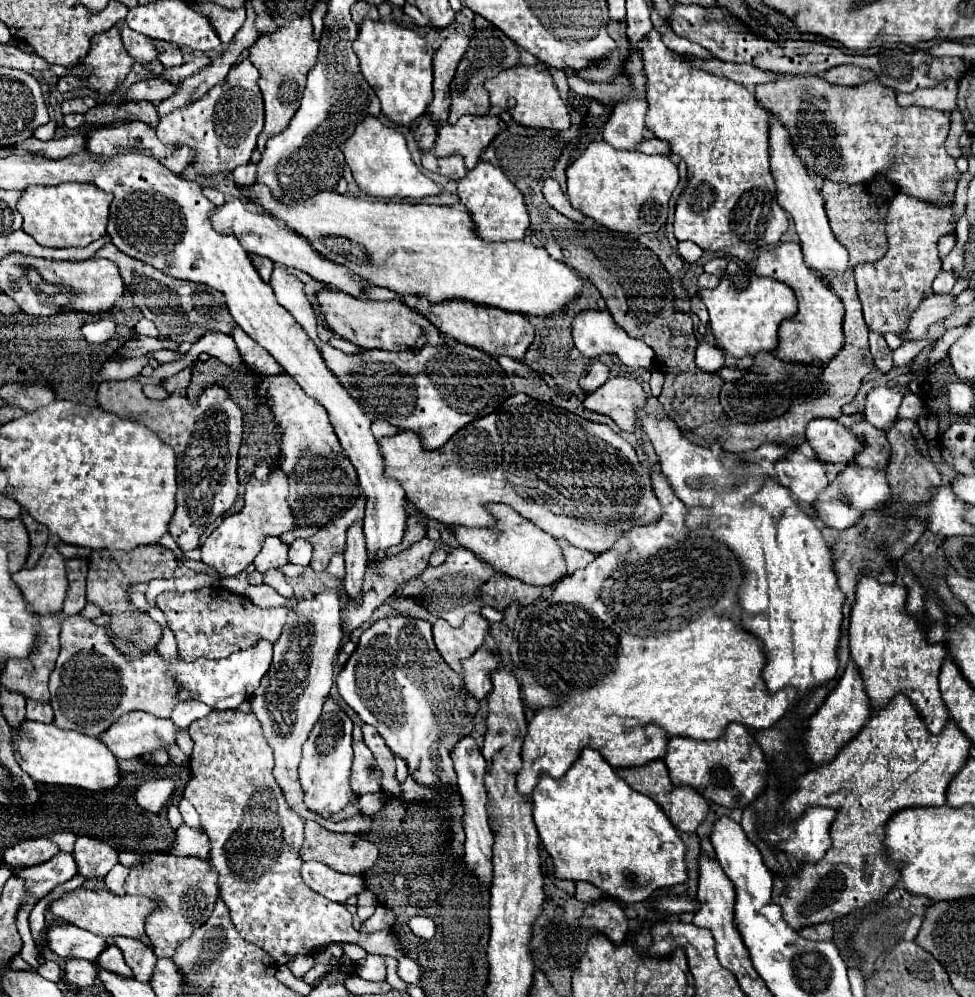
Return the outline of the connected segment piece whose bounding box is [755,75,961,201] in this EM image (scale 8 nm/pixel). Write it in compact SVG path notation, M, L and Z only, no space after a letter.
M783 77L781 81L773 81L769 85L757 85L755 89L755 97L757 101L771 109L781 121L783 125L789 129L791 133L791 143L795 147L795 153L803 159L803 163L813 169L817 175L821 175L823 179L831 179L831 181L839 181L839 183L867 183L871 181L875 175L885 175L891 183L895 183L899 187L899 191L903 191L905 195L911 195L911 197L917 197L917 199L923 199L923 201L941 201L943 197L943 189L941 185L945 181L959 181L959 171L955 167L955 159L947 155L943 143L947 139L947 133L949 133L949 115L947 113L941 113L941 111L933 111L933 109L925 109L925 107L899 107L897 101L895 101L895 91L889 89L889 87L883 87L881 83L865 83L865 85L857 85L857 87L841 87L841 85L831 85L831 83L825 83L823 77Z

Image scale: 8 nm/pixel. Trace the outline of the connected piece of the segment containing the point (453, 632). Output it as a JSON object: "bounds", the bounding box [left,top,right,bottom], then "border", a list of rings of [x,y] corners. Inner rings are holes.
{"bounds":[433,613,489,675],"border":[[[477,613],[467,615],[465,623],[459,629],[451,627],[443,619],[437,619],[433,625],[433,637],[441,657],[459,675],[463,675],[461,661],[471,657],[485,643],[487,631],[489,631],[489,621]]]}

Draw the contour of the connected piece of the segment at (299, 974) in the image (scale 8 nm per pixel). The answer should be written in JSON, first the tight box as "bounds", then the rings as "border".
{"bounds":[287,955,313,979],"border":[[[297,955],[287,963],[287,967],[297,979],[303,979],[303,975],[313,967],[313,955]]]}

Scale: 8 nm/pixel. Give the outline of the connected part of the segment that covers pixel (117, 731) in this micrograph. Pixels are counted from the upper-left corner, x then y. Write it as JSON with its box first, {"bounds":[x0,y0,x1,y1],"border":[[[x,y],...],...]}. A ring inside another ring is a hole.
{"bounds":[99,713,179,759],"border":[[[149,713],[121,715],[107,731],[99,735],[117,759],[133,759],[155,749],[169,749],[175,743],[179,727],[171,719],[157,719]]]}

